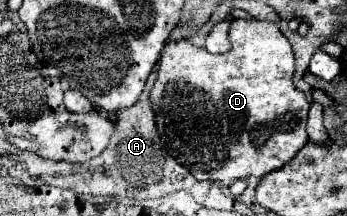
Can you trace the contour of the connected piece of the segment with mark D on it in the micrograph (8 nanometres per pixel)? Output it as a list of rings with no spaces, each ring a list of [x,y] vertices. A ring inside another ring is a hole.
[[[235,18],[231,20],[229,42],[231,50],[227,54],[209,54],[205,48],[193,46],[187,38],[169,42],[161,52],[157,62],[159,72],[149,92],[165,150],[197,180],[215,180],[227,186],[235,178],[263,178],[271,170],[281,168],[309,140],[305,132],[309,100],[291,82],[295,58],[279,26],[271,20]]]

